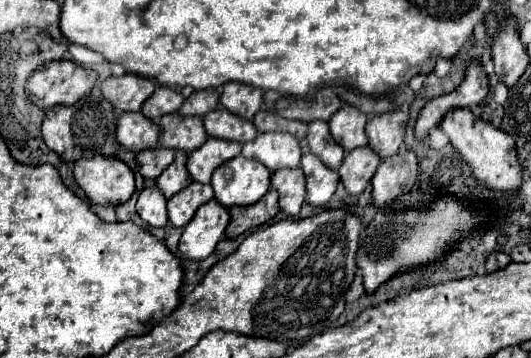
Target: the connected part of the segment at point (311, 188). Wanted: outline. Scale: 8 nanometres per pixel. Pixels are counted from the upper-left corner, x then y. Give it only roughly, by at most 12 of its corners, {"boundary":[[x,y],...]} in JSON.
{"boundary":[[312,153],[302,157],[306,203],[326,207],[338,187],[338,171]]}

